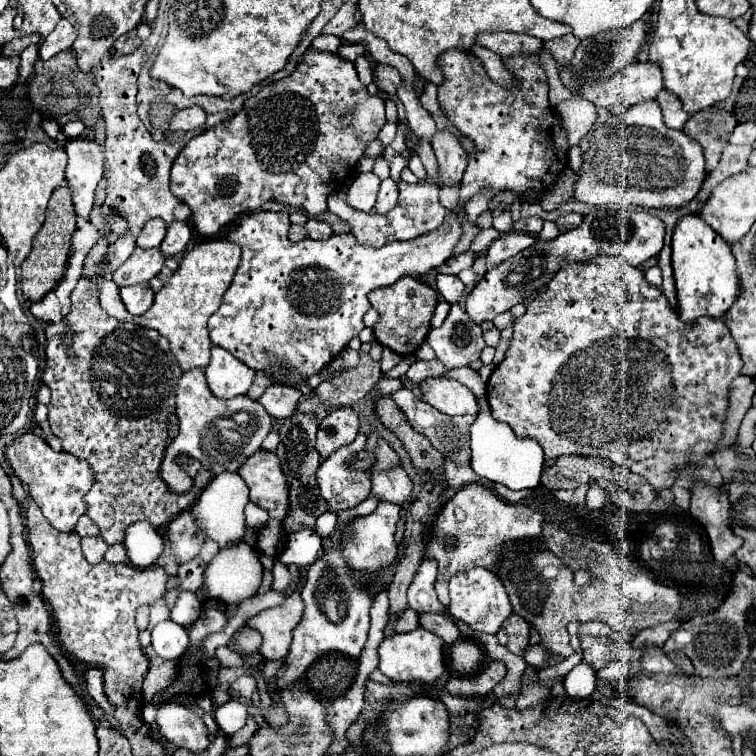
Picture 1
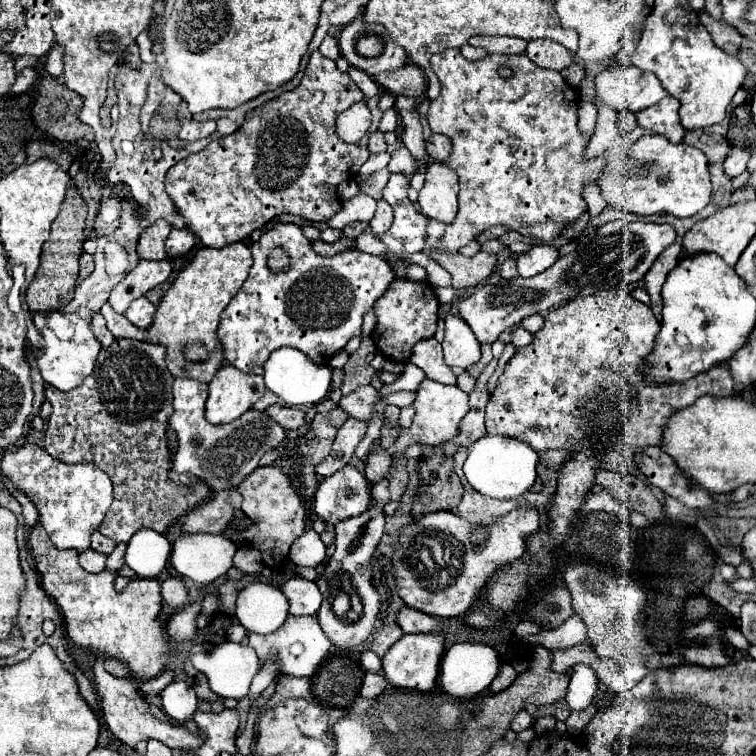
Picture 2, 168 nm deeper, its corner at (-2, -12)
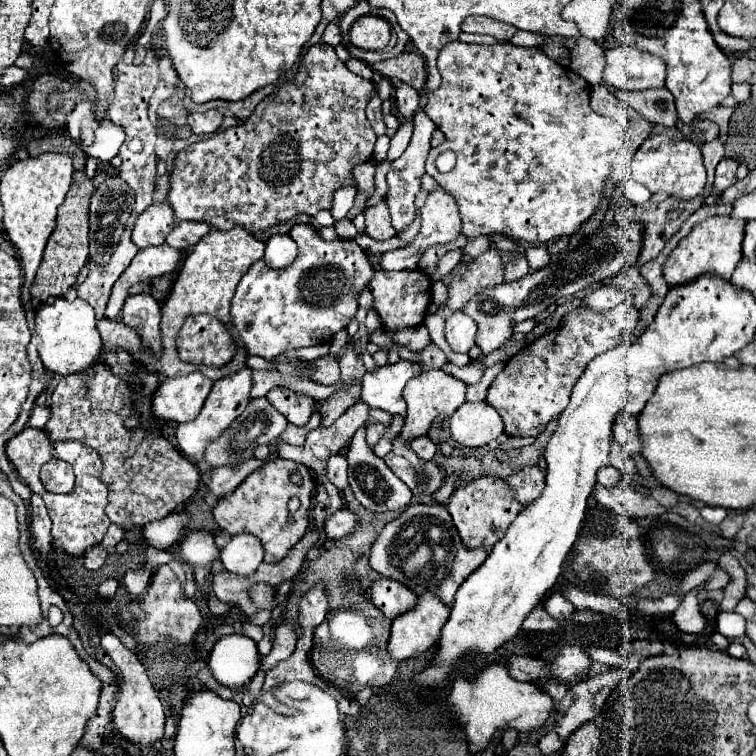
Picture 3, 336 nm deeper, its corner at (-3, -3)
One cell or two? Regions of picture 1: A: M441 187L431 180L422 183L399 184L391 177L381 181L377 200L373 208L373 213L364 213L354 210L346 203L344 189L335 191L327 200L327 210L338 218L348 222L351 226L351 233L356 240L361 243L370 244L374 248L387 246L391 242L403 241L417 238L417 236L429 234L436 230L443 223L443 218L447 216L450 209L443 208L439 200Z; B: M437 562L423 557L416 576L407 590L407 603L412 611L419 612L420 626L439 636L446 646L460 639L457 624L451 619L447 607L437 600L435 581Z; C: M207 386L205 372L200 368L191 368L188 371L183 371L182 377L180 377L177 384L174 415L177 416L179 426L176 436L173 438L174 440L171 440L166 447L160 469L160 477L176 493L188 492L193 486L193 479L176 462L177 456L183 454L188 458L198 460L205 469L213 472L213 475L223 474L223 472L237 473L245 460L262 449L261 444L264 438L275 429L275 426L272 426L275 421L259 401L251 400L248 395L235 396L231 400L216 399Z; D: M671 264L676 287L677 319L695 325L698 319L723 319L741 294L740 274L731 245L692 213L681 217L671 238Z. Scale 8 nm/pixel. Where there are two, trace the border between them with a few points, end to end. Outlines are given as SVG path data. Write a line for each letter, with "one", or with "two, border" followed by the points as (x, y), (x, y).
A: two, border (398, 184), (398, 197), (393, 208), (385, 214), (374, 212)
B: two, border (419, 613), (421, 611), (436, 611), (448, 615)
C: one
D: one

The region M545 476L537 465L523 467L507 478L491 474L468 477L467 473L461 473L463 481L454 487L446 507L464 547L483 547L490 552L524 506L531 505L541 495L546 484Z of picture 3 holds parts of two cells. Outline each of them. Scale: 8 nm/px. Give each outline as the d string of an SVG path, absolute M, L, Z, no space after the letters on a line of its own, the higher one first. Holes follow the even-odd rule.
M537 465L526 466L521 470L508 475L507 484L512 487L517 501L523 506L531 505L541 495L545 488L545 473Z
M463 472L461 479L463 479L461 485L454 487L455 490L446 504L453 526L458 531L464 547L471 549L483 547L490 552L495 543L502 539L519 512L523 511L523 503L517 501L506 478L491 474L468 477L467 473Z

